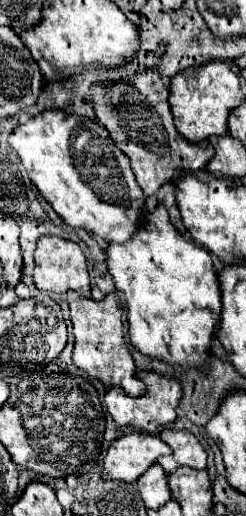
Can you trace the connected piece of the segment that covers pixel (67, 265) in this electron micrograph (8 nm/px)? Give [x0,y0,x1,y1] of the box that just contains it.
[33,236,91,298]

